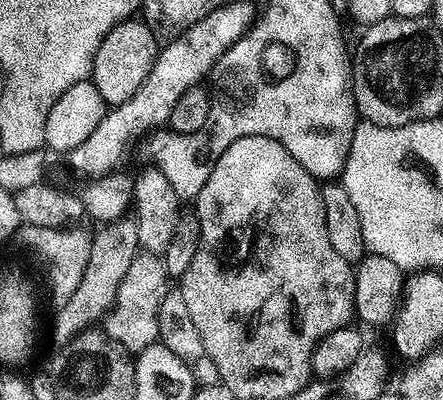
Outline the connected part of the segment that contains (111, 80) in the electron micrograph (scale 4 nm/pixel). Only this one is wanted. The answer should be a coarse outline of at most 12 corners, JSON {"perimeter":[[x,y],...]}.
{"perimeter":[[139,18],[97,46],[90,79],[109,106],[149,78],[160,41]]}

